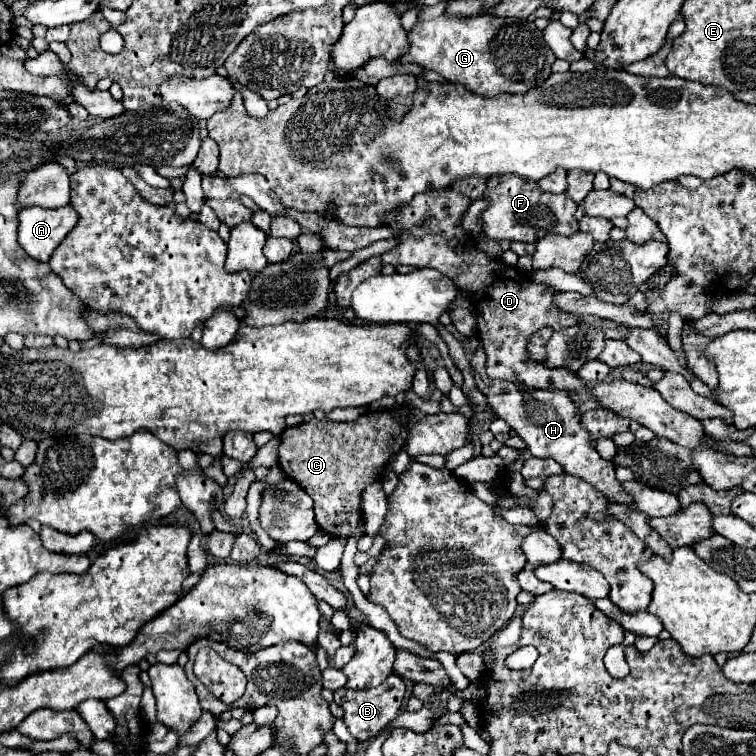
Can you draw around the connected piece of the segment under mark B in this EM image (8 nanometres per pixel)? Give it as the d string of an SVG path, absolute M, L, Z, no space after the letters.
M390 674L378 688L366 688L366 690L340 688L334 692L334 702L344 708L344 724L358 742L376 738L380 730L384 730L398 716L402 700L404 700L404 682L396 674Z

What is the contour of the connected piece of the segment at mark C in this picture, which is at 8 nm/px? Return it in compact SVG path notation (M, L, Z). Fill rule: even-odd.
M392 410L366 412L356 422L310 420L310 422L302 422L300 426L286 428L280 434L280 464L278 466L284 470L284 474L290 480L300 484L306 490L306 494L312 496L316 522L324 532L328 532L336 538L344 538L344 540L348 540L350 536L356 534L358 526L362 524L362 512L360 512L362 490L374 482L374 476L380 474L380 470L388 464L392 454L402 450L406 436L408 436L408 424L410 424L410 420L416 420L416 418L424 418L424 414L418 410L410 410L406 414L406 422L404 422L404 418L400 418Z

